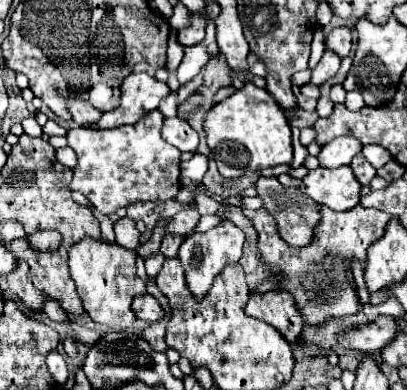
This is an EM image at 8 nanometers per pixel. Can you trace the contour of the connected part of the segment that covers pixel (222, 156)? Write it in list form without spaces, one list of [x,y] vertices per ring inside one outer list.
[[[246,83],[244,89],[236,91],[232,97],[216,103],[206,113],[204,131],[222,177],[260,173],[266,167],[292,161],[292,133],[284,111],[266,89],[258,89],[252,83]]]

